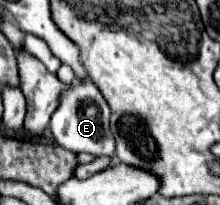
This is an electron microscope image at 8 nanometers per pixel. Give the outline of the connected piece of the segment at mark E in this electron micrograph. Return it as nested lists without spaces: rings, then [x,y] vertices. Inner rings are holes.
[[[74,81],[74,85],[62,95],[60,105],[52,115],[50,131],[54,141],[68,151],[74,153],[84,151],[94,157],[104,157],[104,155],[112,159],[116,157],[116,141],[112,139],[112,131],[110,131],[110,107],[102,99],[102,93],[92,81],[86,83]]]

